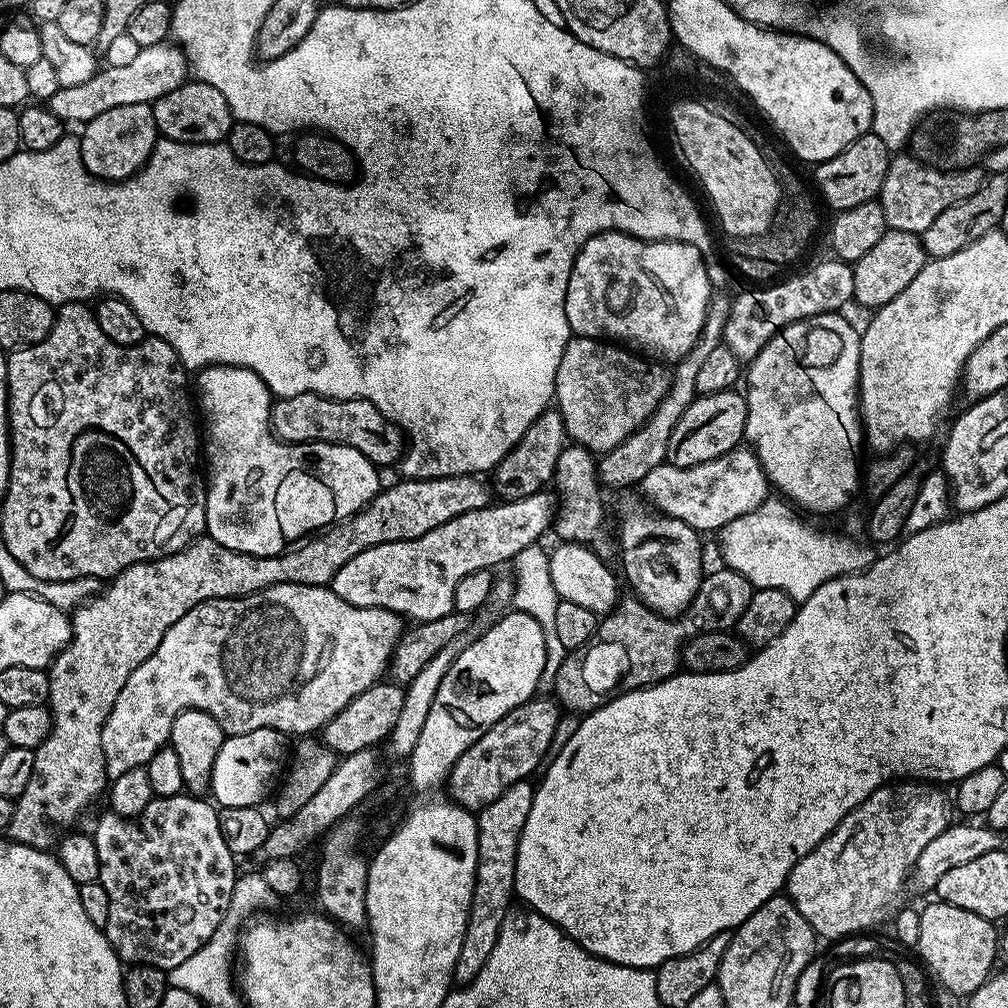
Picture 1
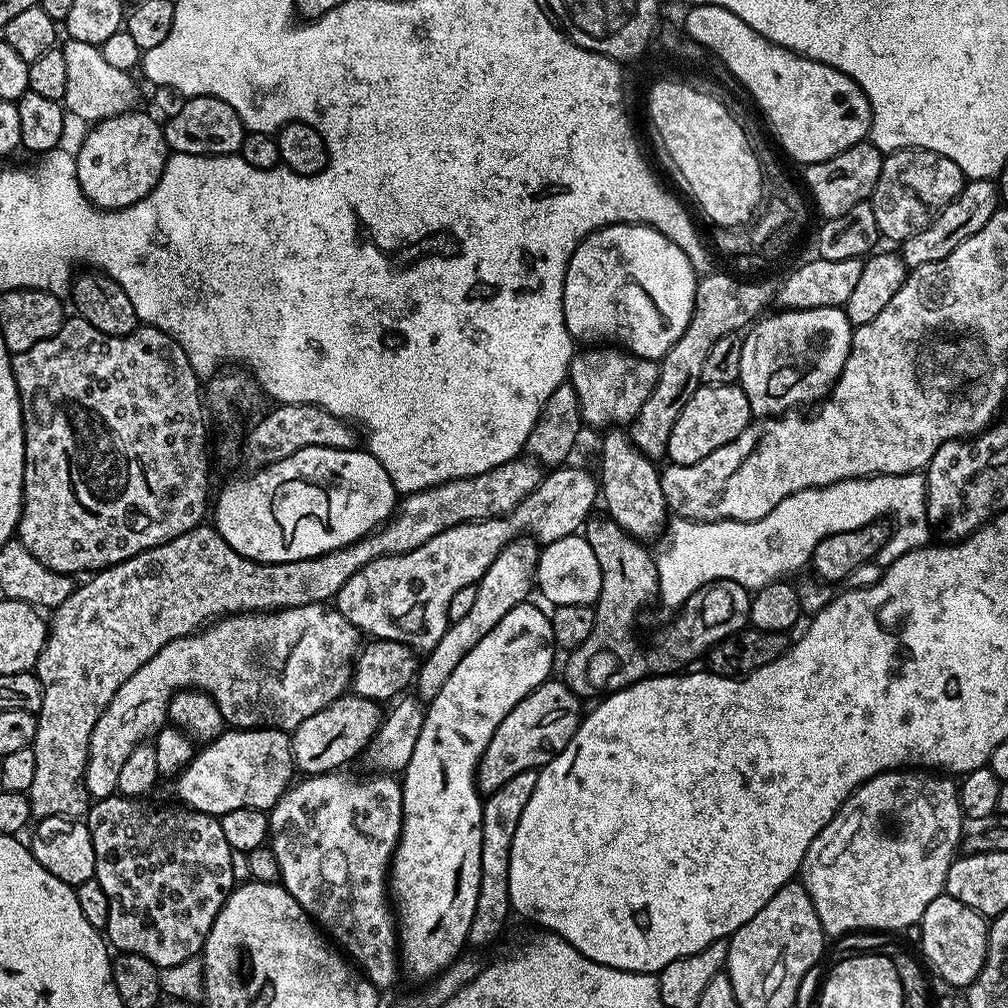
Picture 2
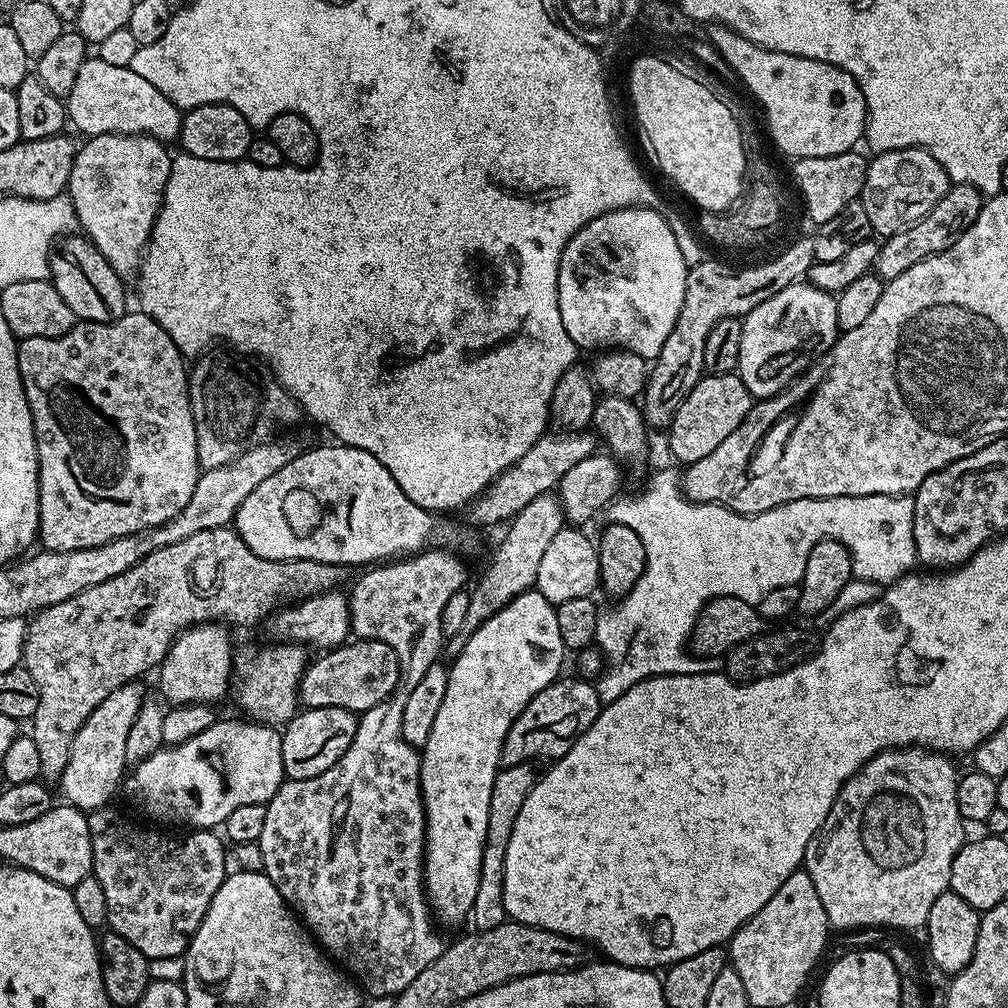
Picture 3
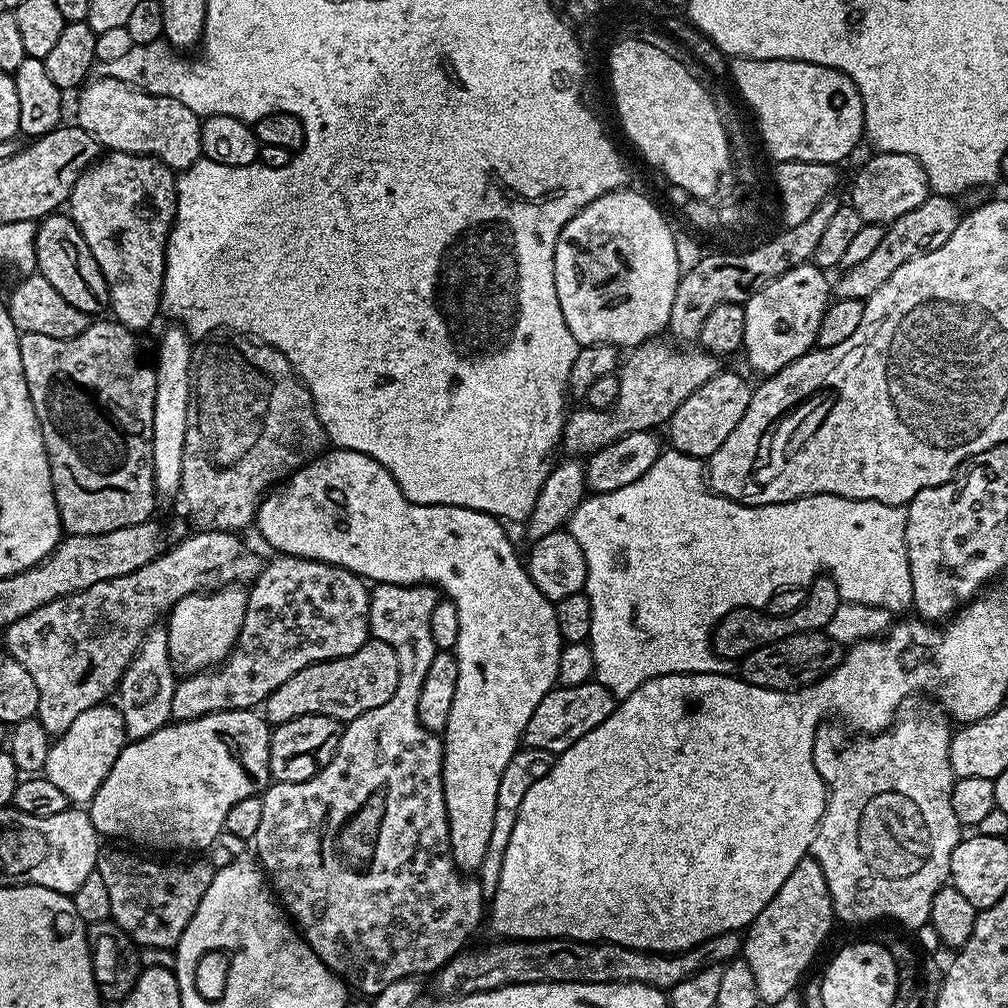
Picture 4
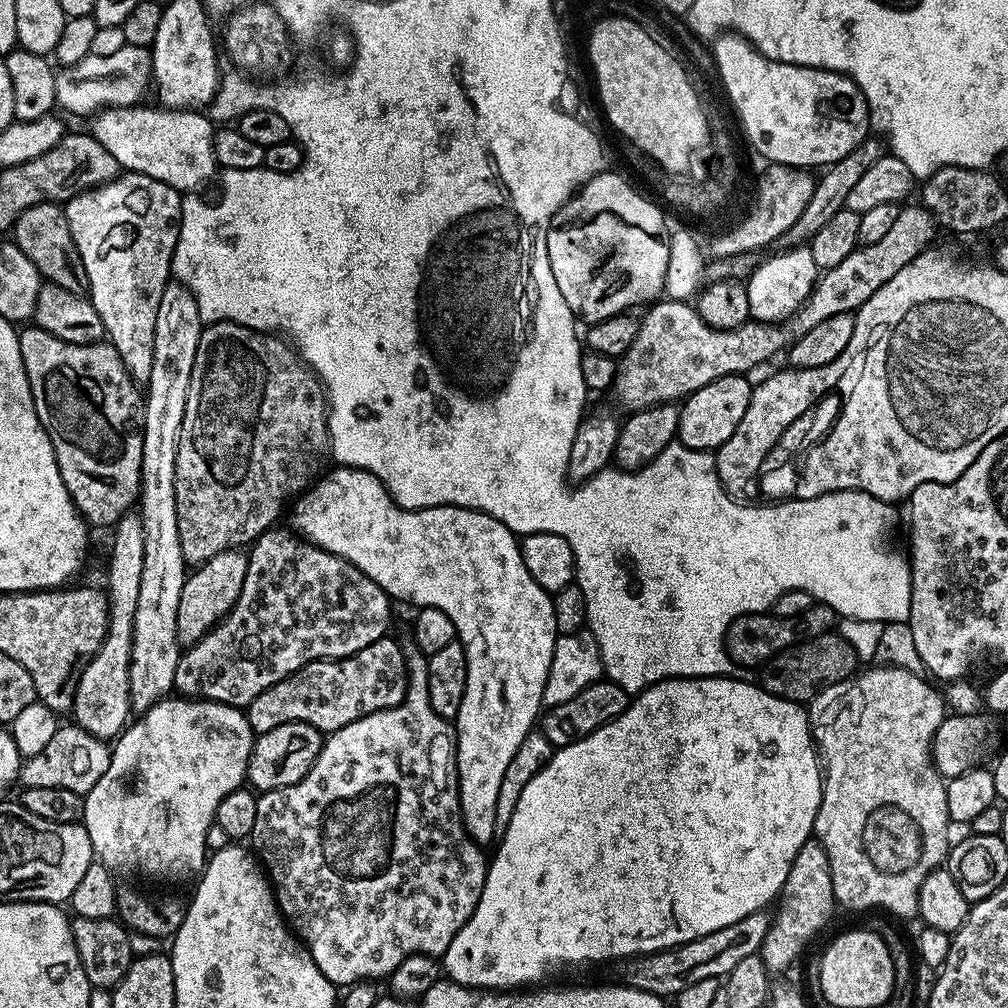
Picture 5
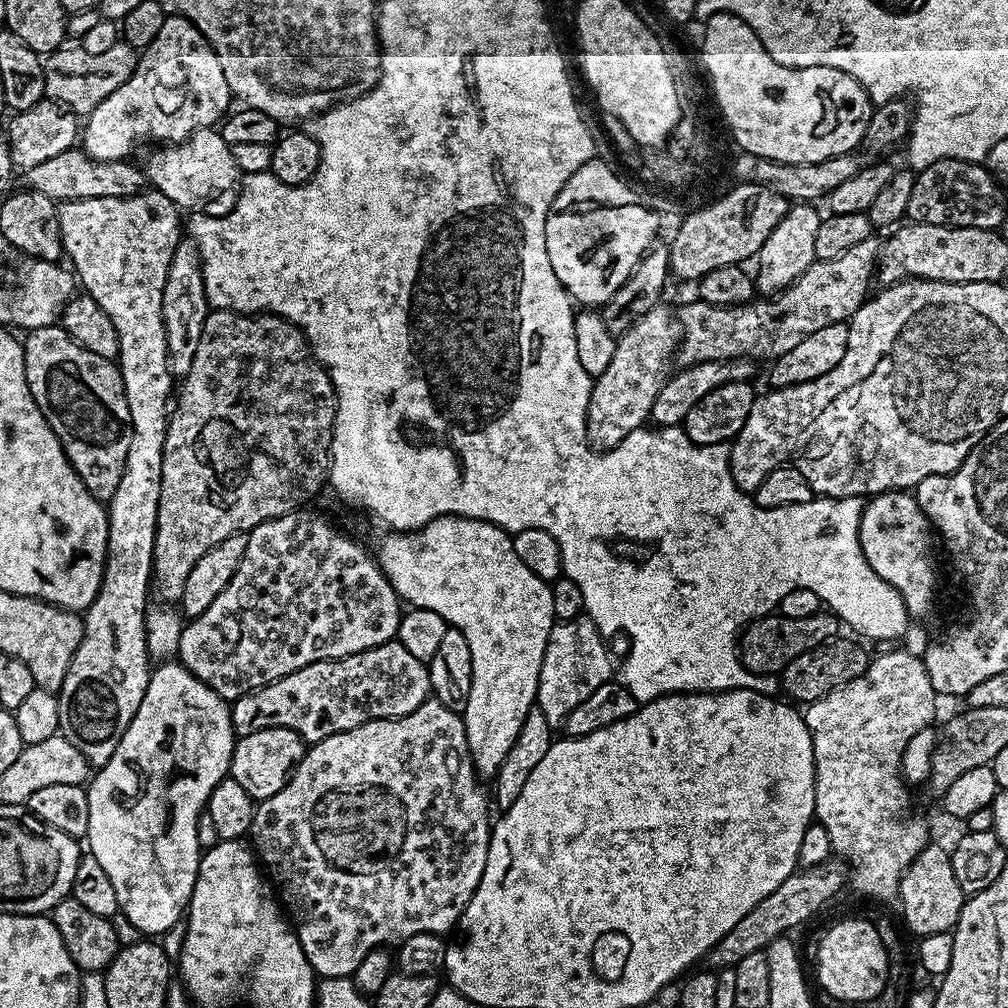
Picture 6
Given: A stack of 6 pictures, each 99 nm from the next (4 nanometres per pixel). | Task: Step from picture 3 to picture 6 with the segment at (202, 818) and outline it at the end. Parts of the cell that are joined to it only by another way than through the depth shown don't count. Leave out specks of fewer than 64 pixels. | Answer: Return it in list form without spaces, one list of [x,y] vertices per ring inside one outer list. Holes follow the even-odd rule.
[[[164,662],[151,669],[146,694],[142,698],[142,706],[138,706],[138,714],[126,726],[126,734],[122,734],[122,742],[118,742],[118,750],[110,754],[110,762],[106,762],[99,769],[100,772],[91,777],[87,785],[88,801],[90,802],[90,826],[86,843],[87,851],[94,858],[98,858],[102,870],[110,878],[114,885],[114,894],[118,894],[119,915],[125,916],[134,927],[148,938],[163,937],[176,924],[185,919],[191,902],[191,895],[194,894],[195,880],[198,878],[202,847],[200,848],[200,820],[202,824],[202,813],[205,811],[210,794],[218,782],[222,782],[228,775],[232,766],[232,751],[237,742],[236,731],[232,729],[232,710],[229,701],[224,700],[217,692],[210,690],[206,682],[194,678],[190,670],[186,670],[179,662]]]

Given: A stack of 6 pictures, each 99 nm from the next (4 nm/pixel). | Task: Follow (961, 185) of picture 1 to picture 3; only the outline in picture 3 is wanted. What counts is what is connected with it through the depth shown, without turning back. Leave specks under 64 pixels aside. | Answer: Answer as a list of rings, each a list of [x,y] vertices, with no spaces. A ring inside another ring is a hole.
[[[899,148],[873,155],[867,161],[865,182],[858,198],[870,217],[873,233],[887,238],[926,218],[926,214],[938,206],[938,198],[947,194],[949,187],[948,172],[934,154],[924,148]]]

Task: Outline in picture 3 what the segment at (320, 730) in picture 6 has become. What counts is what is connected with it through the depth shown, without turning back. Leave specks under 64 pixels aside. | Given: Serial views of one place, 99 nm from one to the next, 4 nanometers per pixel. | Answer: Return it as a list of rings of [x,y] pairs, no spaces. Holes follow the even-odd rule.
[[[356,638],[317,656],[320,657],[307,665],[300,680],[298,700],[304,708],[341,708],[359,714],[378,706],[400,681],[396,649],[381,640]]]

